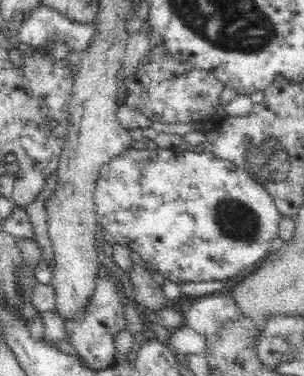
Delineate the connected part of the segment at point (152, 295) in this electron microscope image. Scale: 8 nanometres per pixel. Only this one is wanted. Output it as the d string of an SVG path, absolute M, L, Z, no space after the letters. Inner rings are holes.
M134 264L134 269L129 274L134 284L135 299L139 304L156 312L169 306L170 300L165 295L162 285L157 283L143 266Z

